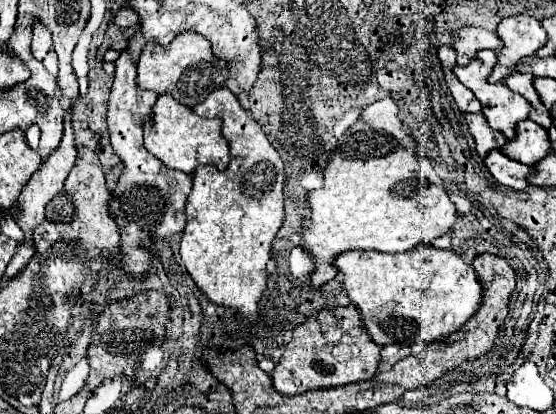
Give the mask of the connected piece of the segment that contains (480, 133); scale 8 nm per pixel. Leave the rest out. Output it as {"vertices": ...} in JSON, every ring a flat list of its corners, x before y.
{"vertices":[[468,113,466,115,466,123,470,127,472,137,476,139,476,151,478,151,480,157,486,157,494,149,502,149,508,143,508,139,504,137,504,133,496,133,488,125,488,121,486,121,486,117,482,113,478,113,478,115]]}

